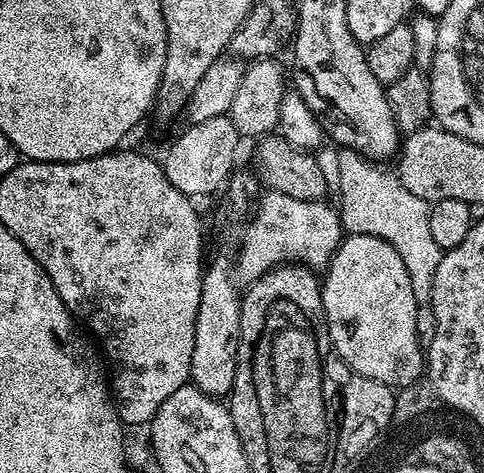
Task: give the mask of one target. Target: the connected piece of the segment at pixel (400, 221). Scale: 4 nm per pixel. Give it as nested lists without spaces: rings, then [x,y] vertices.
[[[339,147],[337,153],[337,169],[341,172],[341,185],[337,192],[337,210],[347,235],[372,235],[381,237],[381,241],[389,241],[393,249],[397,249],[397,257],[405,261],[405,269],[409,273],[409,281],[413,285],[413,297],[420,305],[430,304],[433,293],[433,273],[437,273],[437,265],[444,251],[433,241],[433,233],[429,230],[429,213],[431,204],[421,197],[409,193],[399,180],[398,174],[386,171],[386,166],[378,162],[364,159],[348,147]]]

